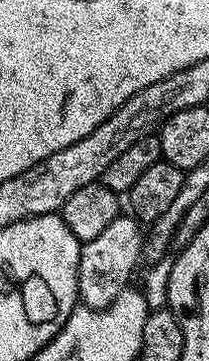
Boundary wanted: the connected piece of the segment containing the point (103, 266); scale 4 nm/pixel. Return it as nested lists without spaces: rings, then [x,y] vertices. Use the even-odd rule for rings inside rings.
[[[120,216],[116,220],[112,220],[112,224],[108,224],[108,228],[104,228],[104,232],[100,232],[100,236],[96,236],[96,240],[82,243],[80,264],[78,265],[78,296],[81,305],[90,306],[94,310],[103,310],[113,304],[116,296],[120,296],[120,292],[128,289],[131,285],[130,277],[133,276],[134,269],[137,268],[138,262],[140,263],[142,258],[143,237],[143,223],[133,216]]]

